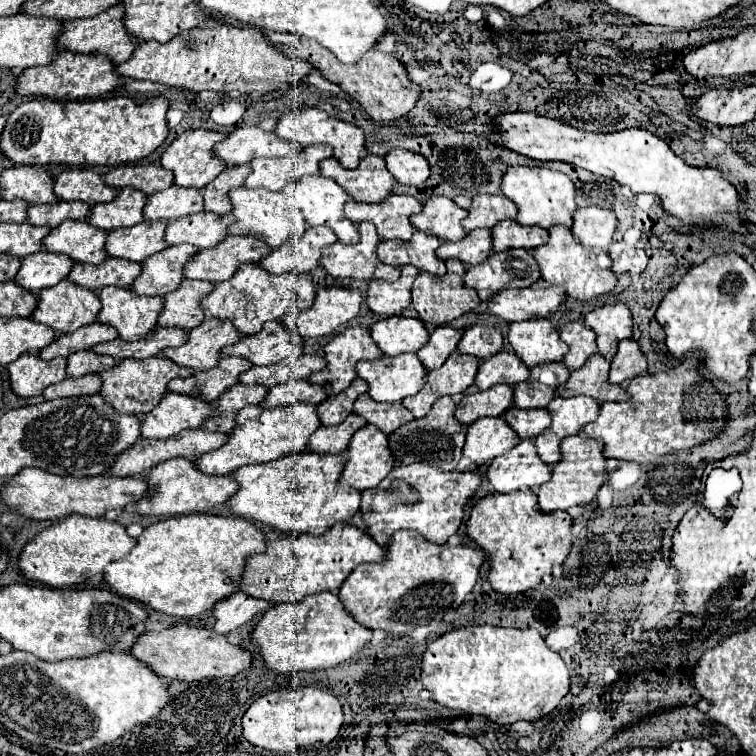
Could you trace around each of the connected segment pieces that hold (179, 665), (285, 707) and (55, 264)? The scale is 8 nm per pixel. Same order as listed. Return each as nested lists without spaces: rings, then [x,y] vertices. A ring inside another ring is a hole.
[[[173,625],[161,633],[147,633],[139,637],[139,643],[131,649],[131,655],[145,661],[159,677],[187,682],[203,682],[215,677],[235,677],[251,667],[253,655],[227,641],[227,635],[209,631],[205,627]]]
[[[299,687],[293,691],[273,691],[259,697],[243,715],[243,737],[269,751],[293,751],[317,741],[331,743],[343,725],[343,709],[337,697],[317,687]]]
[[[41,251],[23,259],[21,269],[13,281],[29,291],[41,291],[43,287],[53,287],[67,279],[73,263],[75,261],[67,255]]]

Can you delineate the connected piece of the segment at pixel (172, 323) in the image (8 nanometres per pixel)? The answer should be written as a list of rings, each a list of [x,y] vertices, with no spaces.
[[[185,279],[179,291],[165,295],[165,307],[159,315],[161,327],[179,327],[179,329],[195,329],[203,323],[205,313],[201,309],[201,301],[213,291],[213,283],[209,281],[193,281]]]

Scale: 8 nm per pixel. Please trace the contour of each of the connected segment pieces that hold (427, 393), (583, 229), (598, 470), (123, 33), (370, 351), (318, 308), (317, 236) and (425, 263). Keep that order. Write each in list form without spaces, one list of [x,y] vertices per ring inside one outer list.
[[[455,351],[443,367],[429,371],[427,387],[423,387],[423,391],[419,391],[419,395],[413,395],[411,399],[403,399],[403,405],[415,417],[425,417],[437,399],[441,399],[445,395],[463,393],[467,387],[471,387],[475,381],[477,369],[479,369],[477,357]]]
[[[585,207],[577,209],[573,215],[573,237],[587,247],[609,249],[613,243],[613,233],[617,227],[617,217],[613,211],[599,209],[599,207]]]
[[[579,433],[563,439],[561,451],[563,451],[563,459],[555,465],[553,477],[547,483],[543,483],[543,487],[539,487],[539,493],[537,493],[539,507],[545,513],[551,513],[557,509],[567,511],[573,505],[589,505],[597,499],[597,491],[605,483],[607,467],[605,467],[605,455],[603,455],[603,441],[591,439],[585,433]]]
[[[119,3],[119,5],[109,7],[109,11],[103,11],[95,17],[65,21],[63,23],[63,33],[57,41],[57,47],[59,49],[69,49],[69,51],[75,51],[75,53],[103,53],[103,55],[111,57],[111,61],[115,65],[119,65],[123,61],[127,61],[137,47],[135,39],[129,35],[129,31],[123,25],[123,17],[125,17],[125,7]]]
[[[349,327],[329,341],[329,345],[325,347],[325,359],[329,361],[329,365],[327,369],[313,373],[309,381],[325,387],[327,395],[337,395],[357,379],[355,365],[359,361],[381,357],[383,351],[371,339],[369,329]]]
[[[319,287],[311,311],[287,311],[285,325],[303,337],[331,335],[341,323],[359,315],[363,297],[351,287]]]
[[[309,227],[301,239],[271,251],[261,265],[273,275],[311,273],[315,267],[319,267],[321,249],[335,241],[337,235],[329,227]]]
[[[415,231],[409,241],[381,241],[377,255],[387,265],[413,265],[419,271],[429,271],[433,275],[445,275],[445,263],[435,255],[441,241],[435,235]]]

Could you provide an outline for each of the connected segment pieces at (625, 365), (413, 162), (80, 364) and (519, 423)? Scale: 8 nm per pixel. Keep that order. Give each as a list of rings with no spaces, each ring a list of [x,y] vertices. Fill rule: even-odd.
[[[625,339],[619,343],[619,351],[611,365],[611,383],[627,383],[633,377],[647,371],[647,359],[635,339]]]
[[[393,149],[385,157],[387,169],[391,175],[403,185],[419,185],[429,179],[429,163],[423,155],[407,151],[407,149]]]
[[[77,351],[69,357],[67,373],[69,377],[83,377],[87,373],[101,373],[115,367],[117,361],[107,355],[97,355],[95,351]]]
[[[511,407],[511,411],[507,411],[507,415],[503,417],[519,433],[521,439],[535,439],[551,425],[551,415],[547,409],[523,411],[519,407]]]

